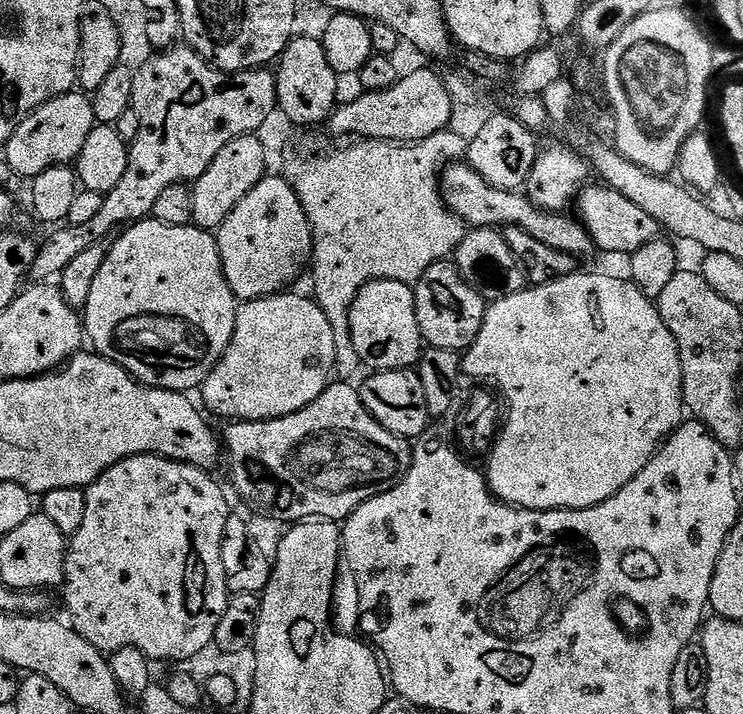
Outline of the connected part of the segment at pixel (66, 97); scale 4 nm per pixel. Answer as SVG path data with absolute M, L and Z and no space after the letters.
M73 90L38 106L21 122L10 142L2 149L3 159L23 178L35 178L51 168L71 165L82 154L86 138L97 128L91 95Z

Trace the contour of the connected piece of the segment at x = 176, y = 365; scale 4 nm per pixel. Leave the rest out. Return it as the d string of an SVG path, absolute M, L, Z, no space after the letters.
M149 218L125 227L111 241L108 248L108 257L102 262L102 270L98 270L98 275L94 278L94 286L90 286L90 298L82 310L82 319L87 339L90 341L90 344L92 340L93 345L91 344L91 347L99 355L114 361L118 366L122 366L135 380L139 380L141 384L148 385L149 388L165 388L171 392L188 394L191 393L191 388L199 389L203 385L204 379L211 374L212 367L222 359L224 351L230 346L232 335L236 329L237 307L237 298L230 290L230 286L224 277L215 235L203 228L170 226L155 218Z

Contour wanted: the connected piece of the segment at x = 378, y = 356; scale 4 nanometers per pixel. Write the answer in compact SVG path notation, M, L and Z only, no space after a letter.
M372 280L354 298L350 312L350 338L354 338L354 350L358 350L358 358L365 369L372 372L389 372L403 368L415 369L420 362L420 355L425 350L424 335L418 326L416 313L416 294L411 284L394 282L393 280Z

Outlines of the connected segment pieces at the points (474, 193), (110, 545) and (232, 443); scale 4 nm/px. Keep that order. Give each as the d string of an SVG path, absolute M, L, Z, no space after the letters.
M453 162L444 169L440 177L440 193L444 195L452 213L472 228L503 230L517 227L538 238L542 246L562 250L562 254L575 256L577 261L584 262L587 256L597 255L594 238L590 238L590 232L575 215L547 212L545 208L536 207L523 191L504 192L490 186L490 182L486 182L486 178L482 178L482 174L474 171L467 162Z
M131 456L103 472L93 484L88 485L84 497L86 498L86 518L82 518L82 530L70 538L64 558L64 604L68 607L67 619L70 626L86 642L90 642L97 650L111 654L122 650L126 646L134 646L142 650L149 660L192 660L199 652L213 647L218 630L218 622L222 622L222 614L226 614L226 606L230 599L226 574L222 566L222 534L226 530L226 522L230 515L228 500L220 489L211 471L195 468L177 460L167 460L161 456Z
M332 382L329 383L328 389L320 397L314 402L310 402L310 406L306 406L294 414L286 414L282 418L274 418L273 420L238 420L225 427L228 429L222 432L222 448L226 453L226 468L228 464L228 472L232 475L232 484L236 487L237 494L250 507L257 508L258 511L265 512L266 515L273 516L276 520L288 520L287 522L307 522L315 519L343 522L348 519L348 515L353 510L362 506L362 502L366 502L378 494L386 494L386 490L398 486L398 482L406 475L412 465L413 445L404 437L390 434L390 430L383 428L366 410L359 391L355 387L352 389L352 387L353 385L348 382Z

